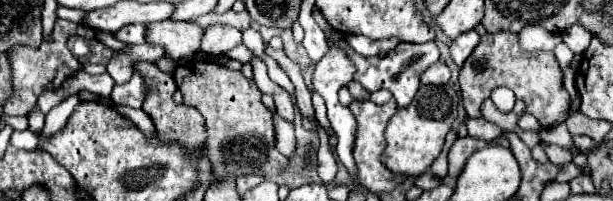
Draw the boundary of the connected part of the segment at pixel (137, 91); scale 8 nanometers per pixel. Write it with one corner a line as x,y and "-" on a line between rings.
134,74
130,82
122,84
122,86
114,86
112,94
110,94
110,100
114,102
126,102
130,106
138,106
138,102
144,100
144,80
140,74

